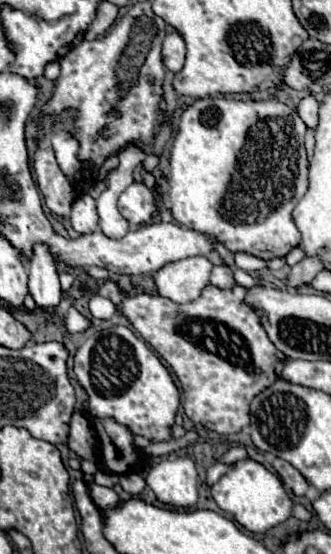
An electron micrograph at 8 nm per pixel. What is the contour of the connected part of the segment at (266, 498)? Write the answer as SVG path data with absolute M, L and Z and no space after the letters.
M249 456L235 462L233 468L225 476L221 476L221 480L215 486L211 486L211 494L217 506L223 512L231 514L249 532L271 530L273 526L285 522L291 516L291 508L293 508L293 502L287 496L283 482L273 472L269 472L263 464L255 462Z

